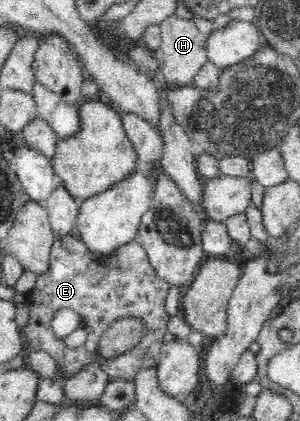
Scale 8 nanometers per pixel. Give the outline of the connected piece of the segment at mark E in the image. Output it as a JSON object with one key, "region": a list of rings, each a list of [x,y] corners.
{"region":[[[73,231],[64,237],[56,237],[55,242],[52,242],[48,272],[37,276],[36,287],[26,296],[30,320],[22,329],[22,334],[32,350],[38,348],[47,351],[48,356],[55,362],[58,375],[64,375],[63,379],[66,379],[95,359],[93,352],[97,347],[96,342],[108,324],[116,322],[120,316],[142,318],[146,322],[146,334],[142,338],[142,343],[132,348],[131,352],[104,360],[101,365],[109,381],[133,380],[138,370],[155,368],[158,364],[163,345],[162,338],[170,318],[165,308],[169,287],[167,281],[155,274],[148,256],[135,239],[118,245],[112,254],[96,254],[81,241],[80,234]]]}

